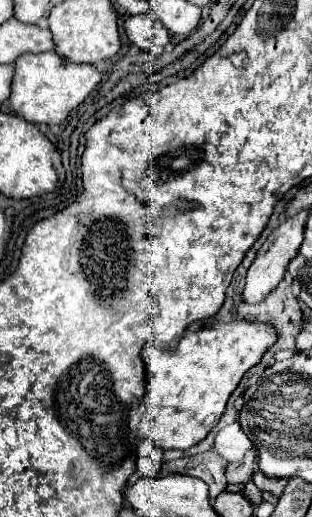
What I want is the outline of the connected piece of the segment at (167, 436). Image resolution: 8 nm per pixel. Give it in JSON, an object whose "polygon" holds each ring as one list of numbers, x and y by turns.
{"polygon":[[214,323,198,333,186,333,174,351,154,351,146,345,142,359,148,371,146,415,140,437,150,439,160,449,188,449,200,443,220,421,226,401,238,387,242,375,254,367,264,351,274,345,274,329,258,323]]}

